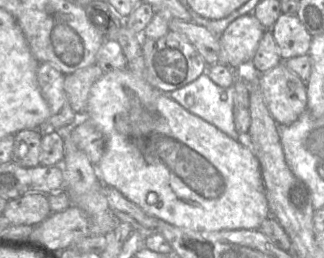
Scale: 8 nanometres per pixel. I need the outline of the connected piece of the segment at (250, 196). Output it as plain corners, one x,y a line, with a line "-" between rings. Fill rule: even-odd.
128,68
106,72
93,84
88,98
85,118
94,124
106,141
105,152
99,163
95,165
104,186
117,189
148,215
181,229
207,232
239,229
259,230
263,221
271,216
260,162
247,141
229,137
214,125
186,110
178,102
171,99
168,94
155,89
147,80
140,79

